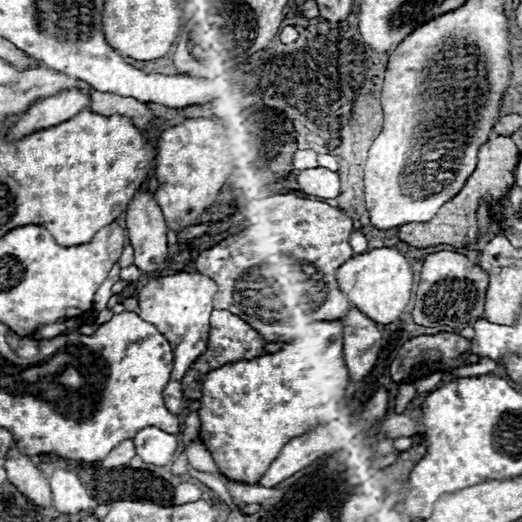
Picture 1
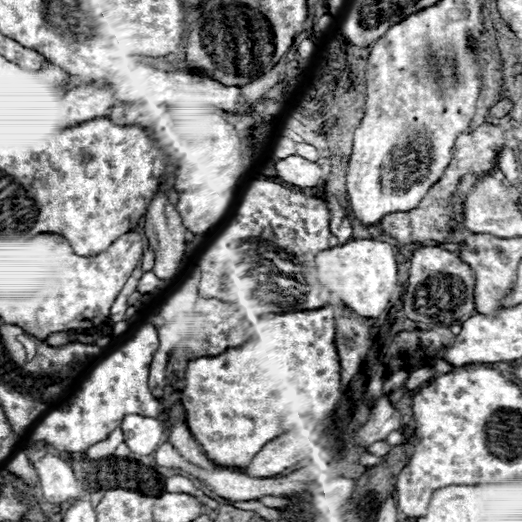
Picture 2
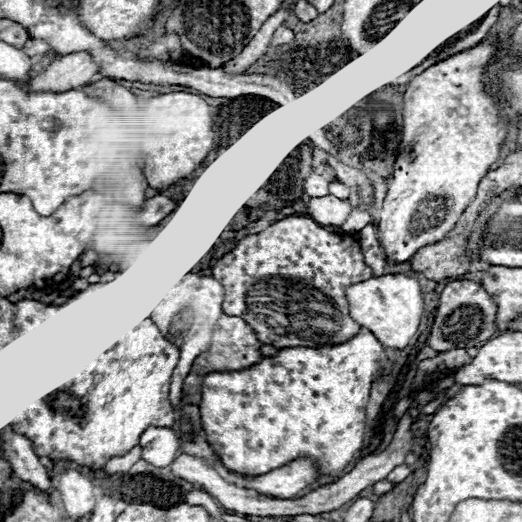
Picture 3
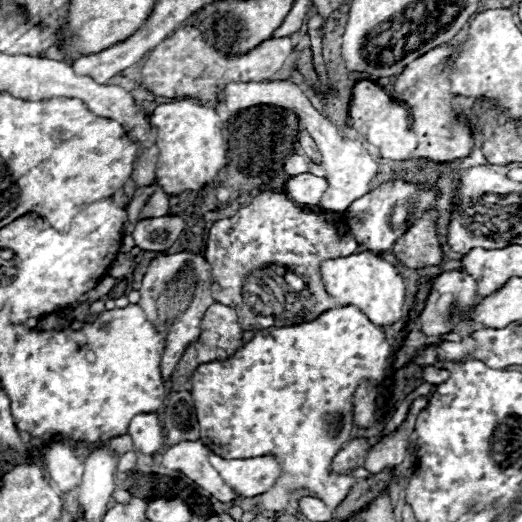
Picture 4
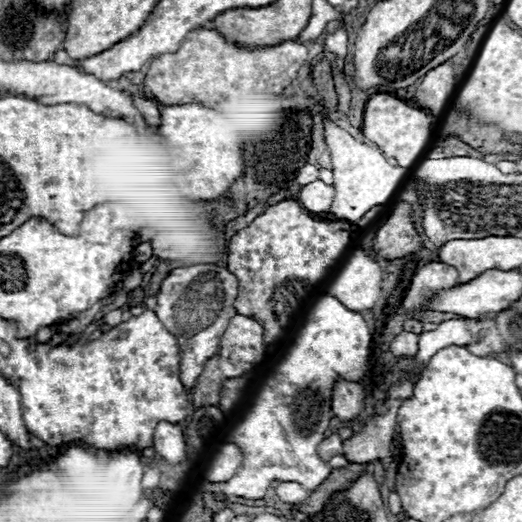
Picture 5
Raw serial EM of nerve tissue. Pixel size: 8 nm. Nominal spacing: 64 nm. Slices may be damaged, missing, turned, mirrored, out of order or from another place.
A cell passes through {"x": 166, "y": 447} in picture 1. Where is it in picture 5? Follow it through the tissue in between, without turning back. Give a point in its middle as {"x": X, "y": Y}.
{"x": 169, "y": 443}

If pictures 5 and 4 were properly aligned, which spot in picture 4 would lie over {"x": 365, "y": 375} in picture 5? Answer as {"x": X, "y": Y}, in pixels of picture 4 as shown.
{"x": 387, "y": 388}

